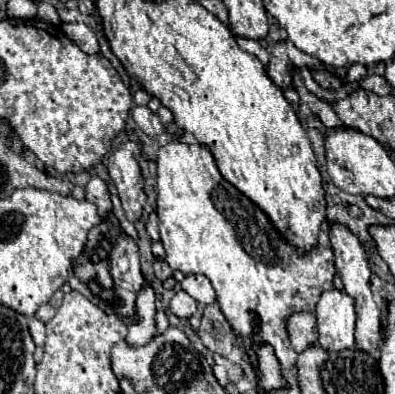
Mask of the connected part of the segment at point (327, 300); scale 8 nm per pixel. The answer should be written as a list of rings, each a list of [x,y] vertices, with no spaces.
[[[329,290],[317,302],[317,330],[319,344],[325,350],[353,348],[355,306],[353,298],[343,290]]]

